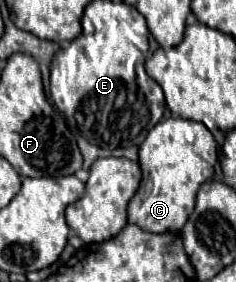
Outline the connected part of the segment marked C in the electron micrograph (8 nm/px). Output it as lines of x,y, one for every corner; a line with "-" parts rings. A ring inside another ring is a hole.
166,119
160,121
144,139
144,143
140,145
140,167
144,173
142,185
138,189
138,193
134,195
134,199
130,201
128,207
128,221
130,223
138,223
144,231
154,231
154,233
162,233
162,231
180,231
186,223
186,219
190,217
190,213
194,211
194,201
196,201
196,193
198,187
212,179
214,175
214,167
210,161
206,161
202,155
218,155
218,145
212,137
212,133
206,129
204,123
198,121
188,121
188,119

